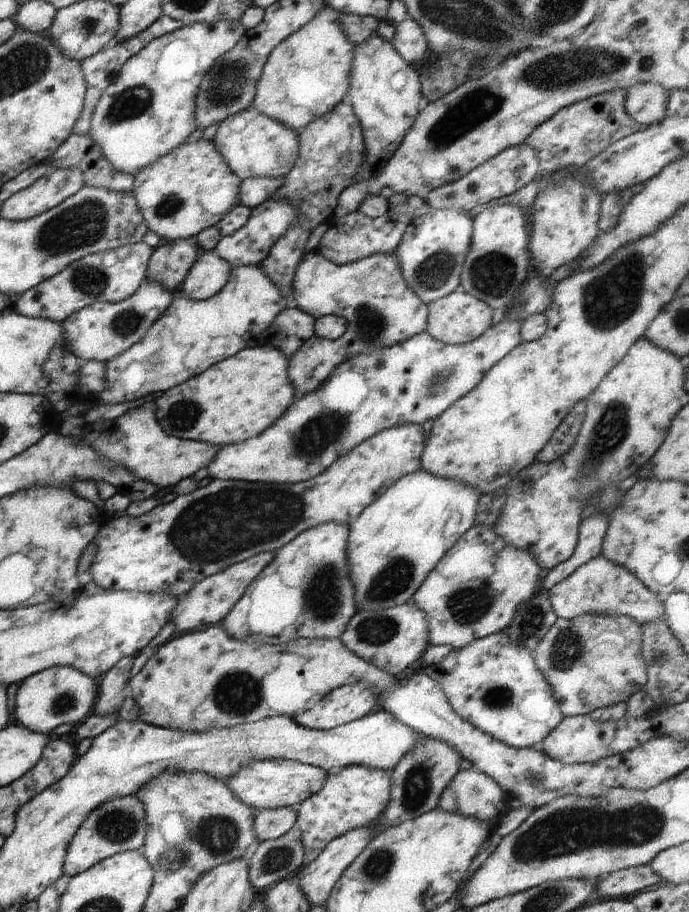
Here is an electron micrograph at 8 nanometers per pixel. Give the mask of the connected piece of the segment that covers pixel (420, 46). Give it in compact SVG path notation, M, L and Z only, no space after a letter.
M411 18L398 23L391 44L400 57L410 65L418 64L424 57L429 56L424 32Z

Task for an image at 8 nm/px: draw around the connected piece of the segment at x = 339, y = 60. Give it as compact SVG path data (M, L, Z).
M324 5L322 12L309 24L302 26L272 50L252 102L258 113L298 133L310 122L330 112L334 106L347 101L354 45L346 40L338 14Z

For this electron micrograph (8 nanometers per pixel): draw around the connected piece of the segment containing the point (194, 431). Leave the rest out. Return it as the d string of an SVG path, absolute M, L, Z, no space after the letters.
M265 343L246 348L210 366L199 376L166 390L154 401L156 420L168 436L214 447L256 438L283 416L296 400L288 366L290 357L280 348Z

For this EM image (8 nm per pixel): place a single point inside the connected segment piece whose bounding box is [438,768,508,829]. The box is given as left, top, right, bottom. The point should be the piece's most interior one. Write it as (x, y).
(471, 792)

